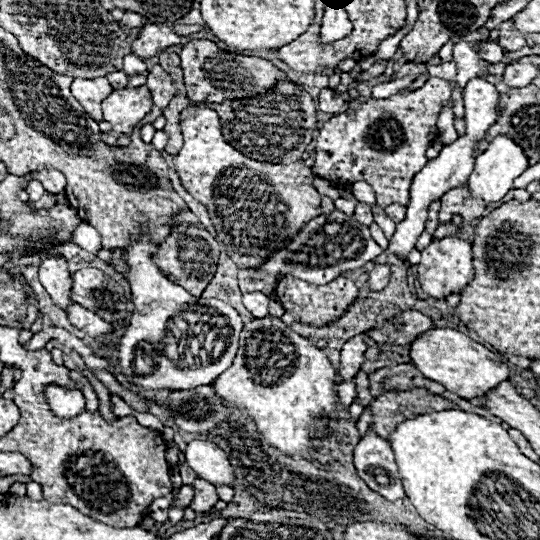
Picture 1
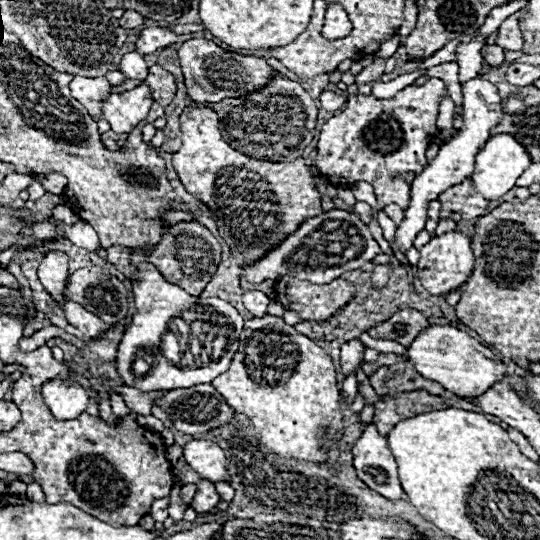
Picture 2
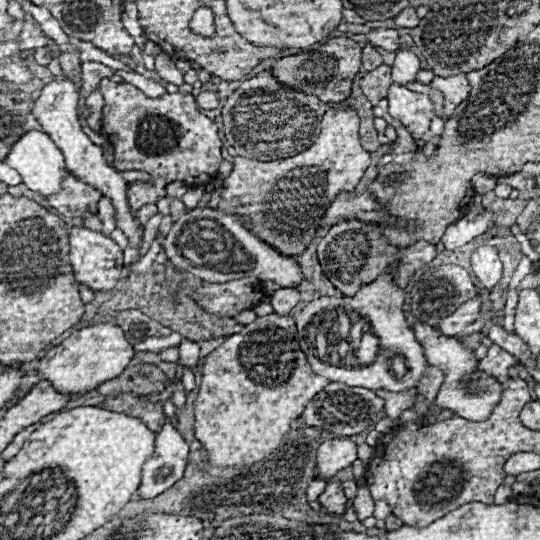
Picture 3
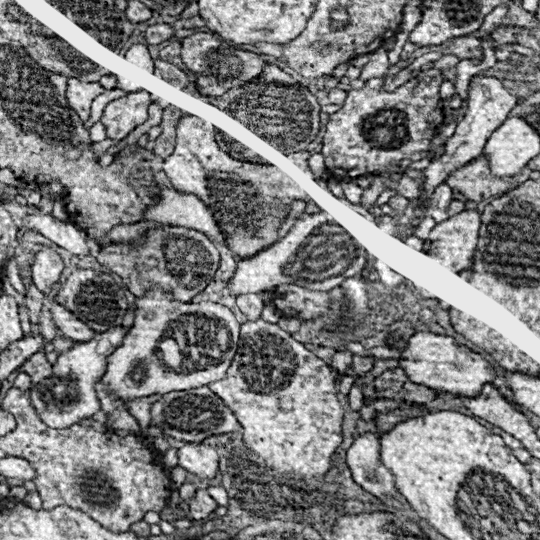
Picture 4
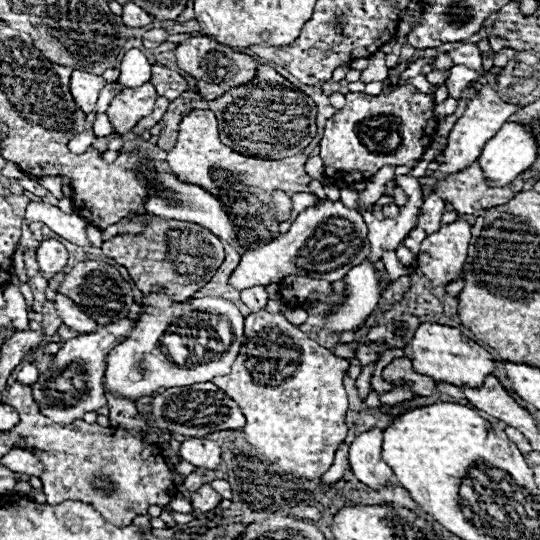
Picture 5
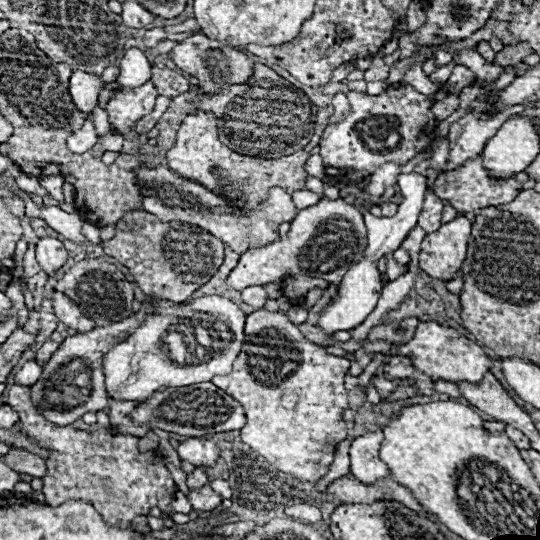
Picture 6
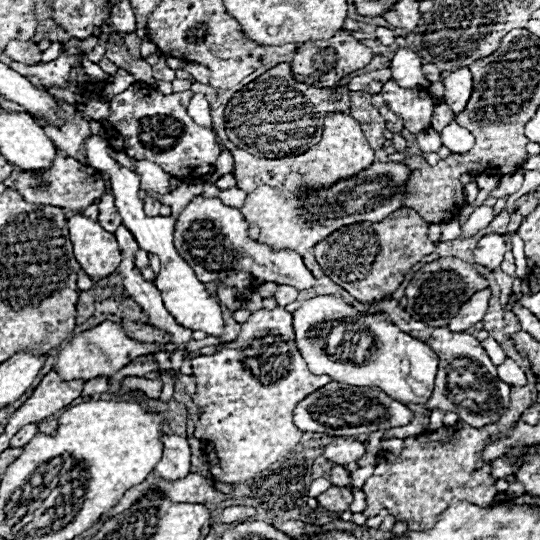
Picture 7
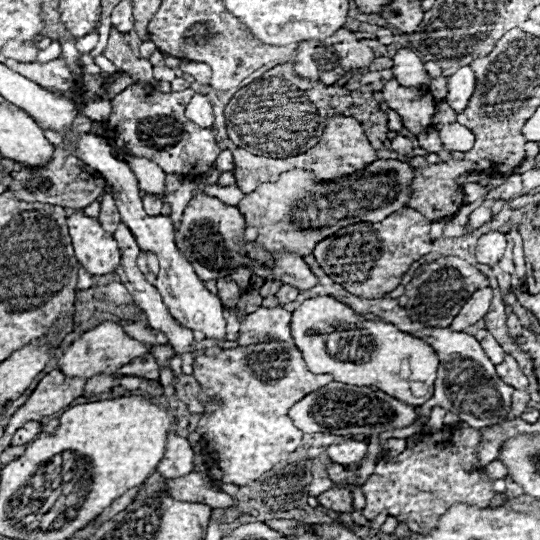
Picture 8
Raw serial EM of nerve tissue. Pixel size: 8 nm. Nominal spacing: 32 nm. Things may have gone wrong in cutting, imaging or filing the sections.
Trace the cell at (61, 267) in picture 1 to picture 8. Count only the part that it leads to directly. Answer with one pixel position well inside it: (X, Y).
(490, 248)

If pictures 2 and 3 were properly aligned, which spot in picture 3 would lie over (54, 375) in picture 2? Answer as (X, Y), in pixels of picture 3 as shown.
(485, 375)

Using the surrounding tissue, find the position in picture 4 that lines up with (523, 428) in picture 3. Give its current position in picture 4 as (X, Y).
(12, 434)

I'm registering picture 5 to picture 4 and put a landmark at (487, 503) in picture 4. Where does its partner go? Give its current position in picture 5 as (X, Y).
(491, 497)

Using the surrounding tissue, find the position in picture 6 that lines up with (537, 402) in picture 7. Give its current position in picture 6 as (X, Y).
(2, 402)

